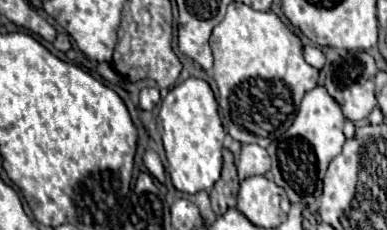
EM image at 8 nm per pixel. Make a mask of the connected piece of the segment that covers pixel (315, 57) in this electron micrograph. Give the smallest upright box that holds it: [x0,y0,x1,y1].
[305,47,325,69]

